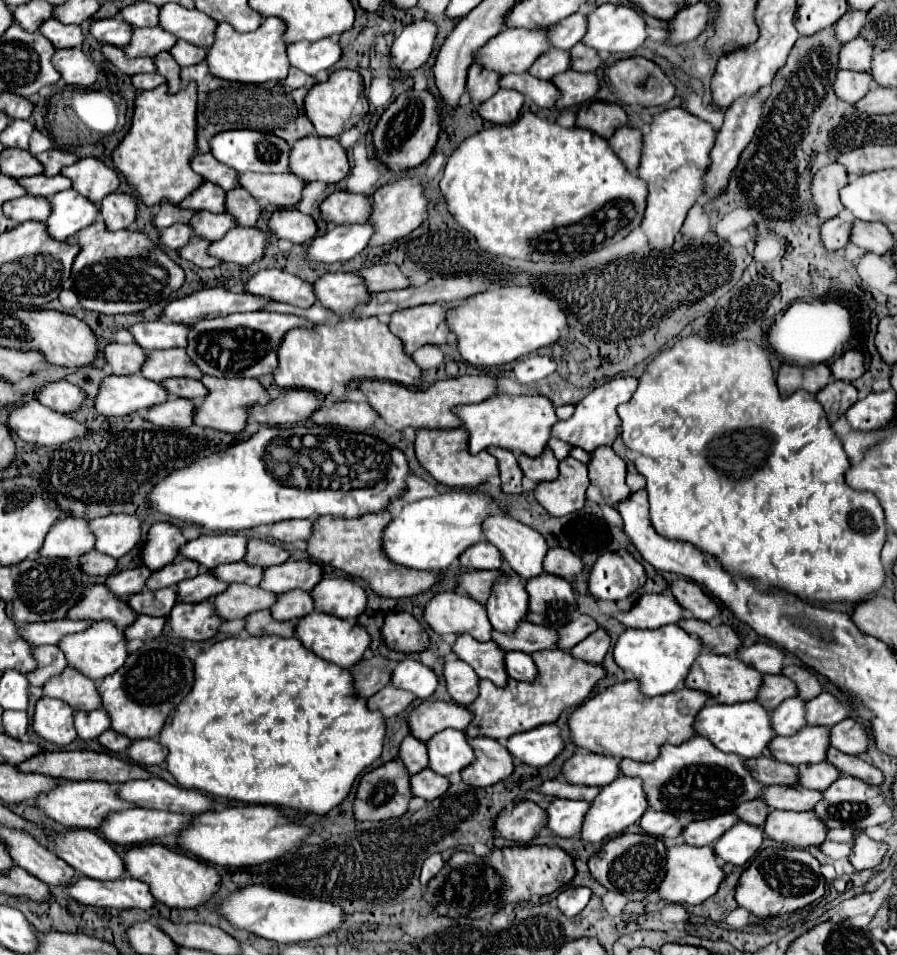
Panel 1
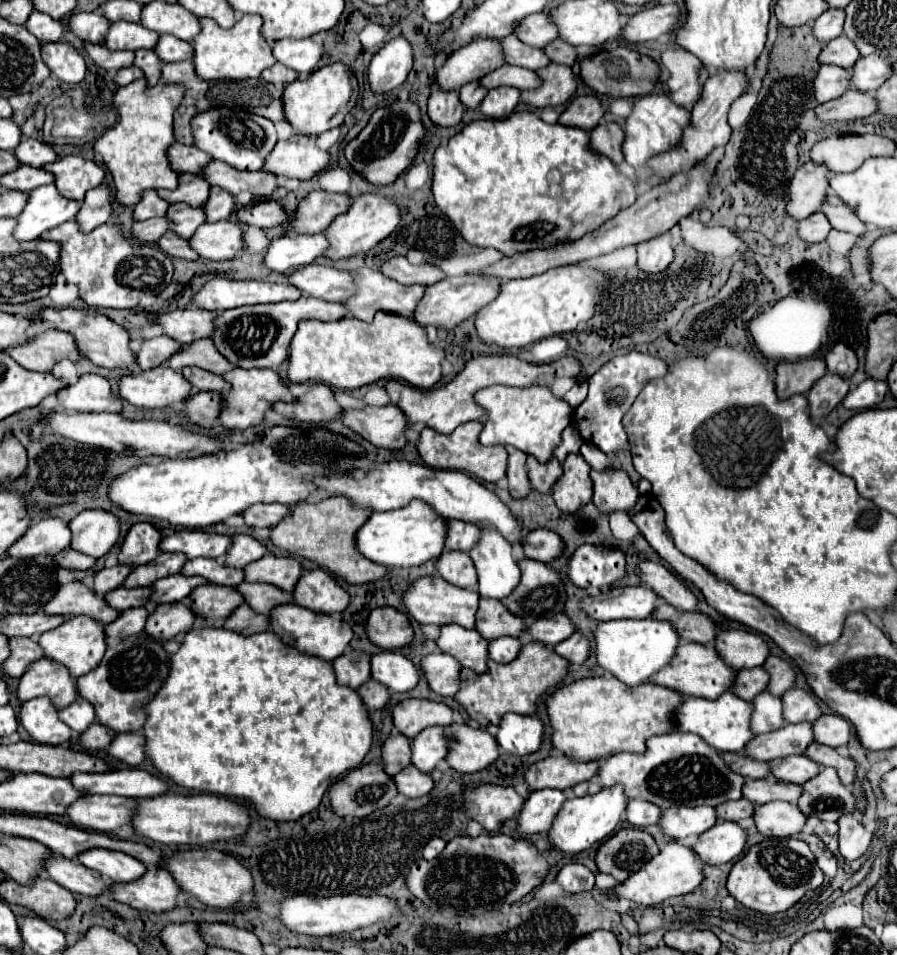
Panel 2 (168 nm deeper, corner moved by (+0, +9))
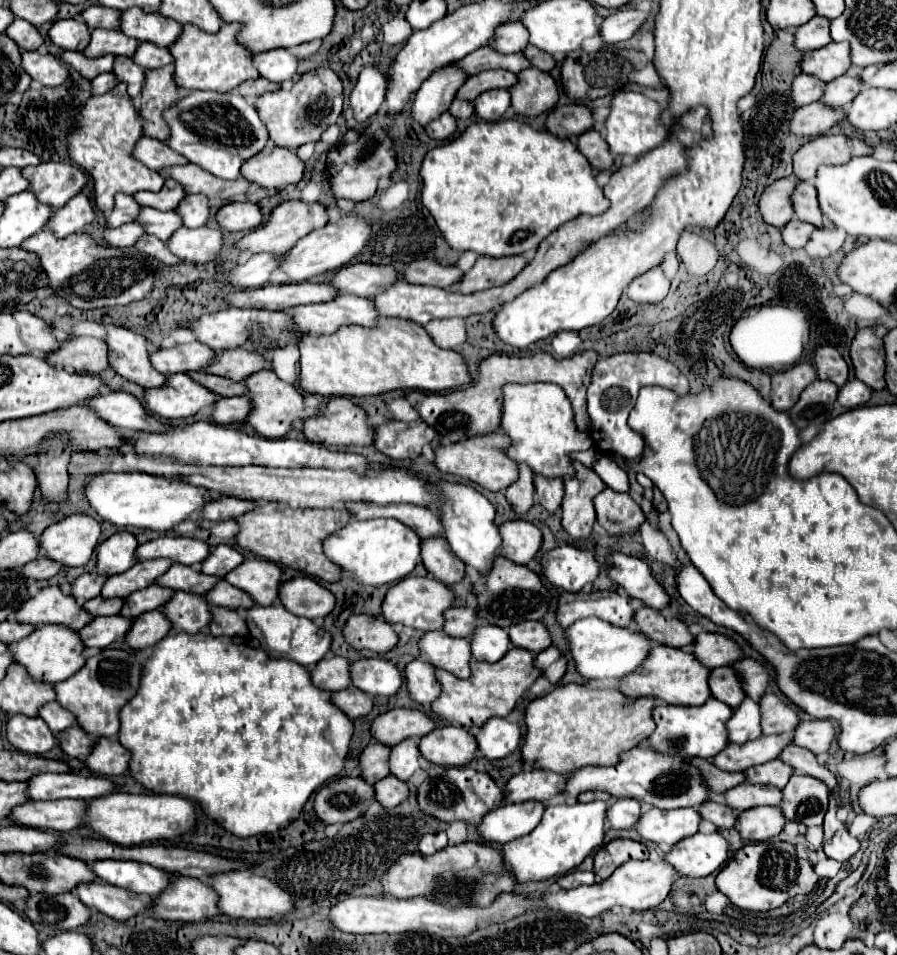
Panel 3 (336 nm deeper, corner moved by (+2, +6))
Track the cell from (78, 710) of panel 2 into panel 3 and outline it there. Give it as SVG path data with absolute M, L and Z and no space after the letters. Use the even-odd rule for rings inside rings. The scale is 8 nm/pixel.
M48 702L48 704L40 706L38 716L48 724L48 728L54 734L58 734L60 730L66 730L68 726L72 726L76 722L74 716L68 710L64 710L58 702Z

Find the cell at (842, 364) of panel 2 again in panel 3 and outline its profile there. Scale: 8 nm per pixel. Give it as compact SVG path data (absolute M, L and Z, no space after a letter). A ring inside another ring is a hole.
M820 346L814 354L814 366L820 380L830 380L836 386L848 380L848 366L834 346Z

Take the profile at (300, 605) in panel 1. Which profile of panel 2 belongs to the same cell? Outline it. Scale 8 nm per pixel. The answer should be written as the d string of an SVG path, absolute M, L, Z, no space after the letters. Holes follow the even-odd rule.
M244 581L244 583L238 585L238 591L242 591L246 603L262 615L268 615L274 607L290 603L294 599L292 593L286 593L286 591L282 591L274 585L268 585L268 583L248 583L248 581Z

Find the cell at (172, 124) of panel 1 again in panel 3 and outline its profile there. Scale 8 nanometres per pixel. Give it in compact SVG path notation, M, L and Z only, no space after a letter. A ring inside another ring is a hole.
M122 82L104 96L90 96L70 124L70 132L66 136L68 156L92 178L96 208L104 214L112 210L114 194L136 194L140 190L156 192L164 184L164 178L158 172L132 158L134 144L140 138L140 116L136 116L136 108L126 96L126 86Z

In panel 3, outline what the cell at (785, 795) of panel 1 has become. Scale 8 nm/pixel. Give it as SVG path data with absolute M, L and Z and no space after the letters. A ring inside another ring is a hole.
M742 782L736 788L728 790L724 794L726 804L732 810L748 810L754 806L778 806L780 804L780 790L774 786L760 786L760 784L748 784Z

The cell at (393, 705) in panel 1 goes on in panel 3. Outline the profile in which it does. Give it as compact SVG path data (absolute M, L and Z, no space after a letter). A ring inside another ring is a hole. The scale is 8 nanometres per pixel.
M348 686L346 690L334 692L332 704L338 706L350 720L366 716L374 706L372 698L368 694L364 694L362 690L356 690L356 686Z

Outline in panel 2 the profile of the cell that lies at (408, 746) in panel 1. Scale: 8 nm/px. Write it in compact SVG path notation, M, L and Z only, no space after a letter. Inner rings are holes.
M392 733L384 745L382 745L382 763L386 767L386 773L396 775L404 767L408 767L412 761L412 747L410 739L400 733Z

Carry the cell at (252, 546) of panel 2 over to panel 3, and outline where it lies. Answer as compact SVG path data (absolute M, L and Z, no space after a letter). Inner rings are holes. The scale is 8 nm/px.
M220 544L216 548L212 548L212 552L208 554L208 558L202 562L200 572L202 574L210 574L216 578L224 578L230 570L234 570L240 562L242 562L242 554L236 552L232 546L228 544Z

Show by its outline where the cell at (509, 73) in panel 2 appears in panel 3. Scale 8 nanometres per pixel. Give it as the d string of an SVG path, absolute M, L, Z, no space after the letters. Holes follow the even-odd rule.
M486 70L486 72L480 72L480 74L468 76L464 86L460 86L460 90L456 92L456 98L470 102L486 90L510 88L514 82L516 82L516 74L512 74L508 70Z

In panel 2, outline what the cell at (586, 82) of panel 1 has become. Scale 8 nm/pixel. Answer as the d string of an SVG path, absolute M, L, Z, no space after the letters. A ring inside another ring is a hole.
M550 63L550 67L544 67L536 73L544 79L544 83L534 91L524 91L524 103L530 103L534 107L556 107L566 103L576 93L578 81L572 73L572 67L562 63Z

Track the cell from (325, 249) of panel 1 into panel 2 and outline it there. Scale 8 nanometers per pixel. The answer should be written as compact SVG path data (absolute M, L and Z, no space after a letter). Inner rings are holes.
M314 233L314 235L286 235L270 243L266 253L266 267L276 273L288 273L294 269L300 269L304 265L310 265L318 257L326 255L330 243L326 233Z

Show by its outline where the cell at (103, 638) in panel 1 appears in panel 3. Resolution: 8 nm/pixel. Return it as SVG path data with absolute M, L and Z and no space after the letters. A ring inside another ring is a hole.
M56 624L38 626L30 636L18 640L16 644L10 644L8 650L10 650L14 662L24 666L26 672L36 682L50 682L50 684L62 682L62 680L70 678L72 674L76 674L86 662L82 658L84 644L80 644L80 636L76 632L72 632L70 628L56 626Z

